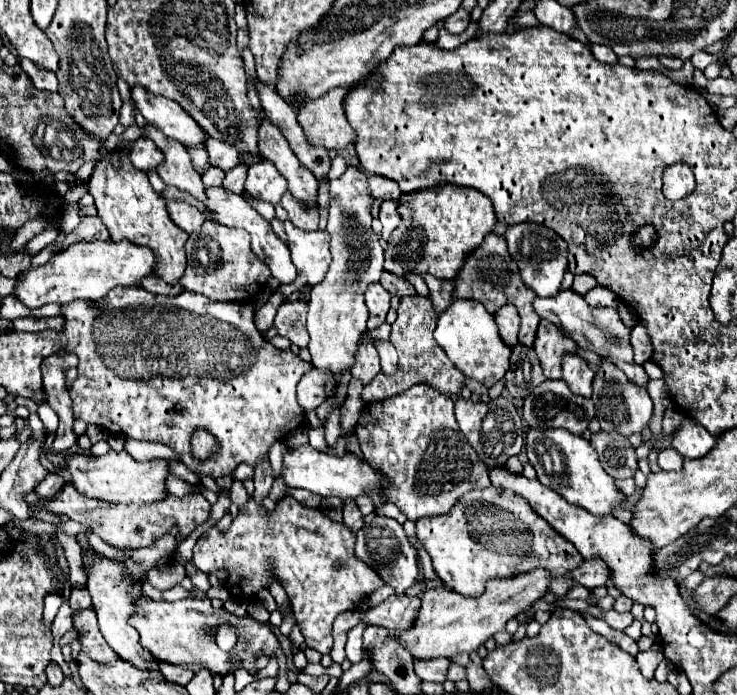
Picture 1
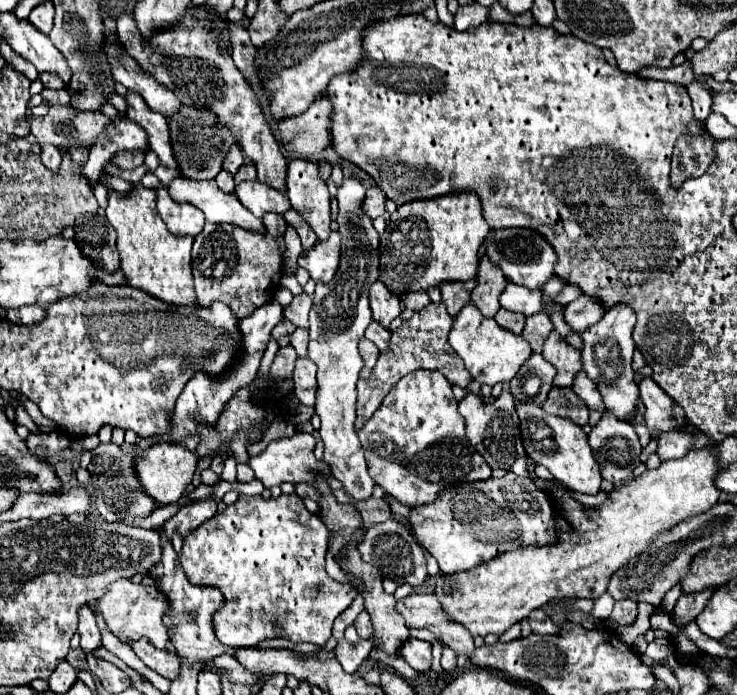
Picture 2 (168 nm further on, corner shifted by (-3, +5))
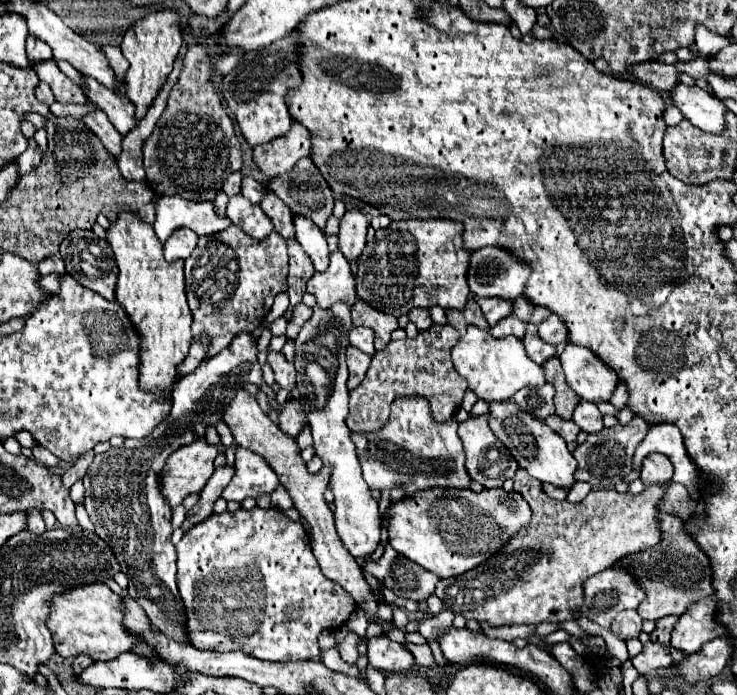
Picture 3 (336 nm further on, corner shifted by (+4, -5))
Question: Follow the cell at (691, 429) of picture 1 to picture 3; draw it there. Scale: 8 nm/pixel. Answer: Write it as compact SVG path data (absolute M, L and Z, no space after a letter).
M649 454L643 458L643 468L641 468L641 482L645 486L653 486L653 484L667 484L671 480L673 474L673 466L669 462L667 456L663 454Z

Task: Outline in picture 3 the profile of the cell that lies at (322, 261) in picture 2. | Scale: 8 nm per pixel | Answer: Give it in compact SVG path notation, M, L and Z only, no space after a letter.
M339 250L331 254L327 272L317 272L311 282L307 282L307 292L317 298L317 304L321 308L331 308L335 302L347 302L349 306L357 302L351 264L343 258L343 254L339 254Z

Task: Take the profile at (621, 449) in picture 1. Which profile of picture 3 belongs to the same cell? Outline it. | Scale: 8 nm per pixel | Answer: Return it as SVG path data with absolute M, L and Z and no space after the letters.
M639 416L631 420L631 424L617 424L613 428L603 428L599 434L589 434L583 444L579 444L573 452L577 460L577 470L575 470L575 480L579 482L589 482L593 490L601 488L613 488L617 482L623 480L631 472L631 458L637 448L637 444L645 438L647 434L647 424L641 422Z

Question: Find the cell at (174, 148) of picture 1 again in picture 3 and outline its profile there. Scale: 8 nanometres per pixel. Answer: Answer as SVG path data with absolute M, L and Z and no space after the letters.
M83 76L85 88L87 88L87 98L91 104L95 104L99 110L103 110L109 118L109 122L117 128L119 134L127 134L131 132L137 122L135 122L135 106L131 106L131 102L123 96L123 94L115 94L115 90L105 88L101 82L97 82L95 78Z

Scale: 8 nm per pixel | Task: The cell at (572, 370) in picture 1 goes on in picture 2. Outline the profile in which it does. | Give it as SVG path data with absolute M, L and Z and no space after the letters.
M578 372L574 376L572 390L586 402L586 406L590 410L600 410L602 412L602 396L600 396L596 384L586 376L586 372Z

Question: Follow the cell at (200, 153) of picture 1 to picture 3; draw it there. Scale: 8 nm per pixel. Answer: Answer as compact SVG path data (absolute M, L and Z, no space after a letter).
M193 46L183 56L183 70L167 98L167 108L143 146L147 184L159 196L179 194L193 202L213 202L231 172L241 170L241 148L233 122L219 102L211 82L213 68L205 46Z

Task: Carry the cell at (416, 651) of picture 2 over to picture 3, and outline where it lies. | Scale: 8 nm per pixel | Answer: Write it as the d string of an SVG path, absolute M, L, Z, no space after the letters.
M387 636L369 638L367 646L369 646L369 652L367 652L369 664L373 668L379 668L379 670L387 672L387 674L407 672L415 662L411 652L403 644L393 642Z

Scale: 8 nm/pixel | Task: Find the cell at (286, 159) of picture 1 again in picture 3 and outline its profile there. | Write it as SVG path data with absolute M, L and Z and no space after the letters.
M293 216L293 220L297 230L297 242L303 246L305 254L311 258L315 270L325 272L329 266L329 248L327 248L325 234L309 218Z

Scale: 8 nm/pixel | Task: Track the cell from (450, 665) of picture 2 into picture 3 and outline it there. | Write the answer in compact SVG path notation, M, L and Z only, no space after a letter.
M405 642L403 644L411 654L413 654L413 658L415 658L415 662L419 664L419 666L433 666L435 664L435 660L433 660L433 654L431 654L431 648L427 646L427 644L421 644L421 646L417 646L417 644L411 644L411 642Z

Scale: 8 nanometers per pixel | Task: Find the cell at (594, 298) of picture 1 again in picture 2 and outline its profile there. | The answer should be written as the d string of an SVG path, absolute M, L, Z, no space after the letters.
M582 294L580 298L576 298L574 302L570 302L570 304L566 306L564 320L566 320L576 332L584 332L588 326L596 324L604 314L606 314L606 306L604 306L604 302L602 302L600 298Z

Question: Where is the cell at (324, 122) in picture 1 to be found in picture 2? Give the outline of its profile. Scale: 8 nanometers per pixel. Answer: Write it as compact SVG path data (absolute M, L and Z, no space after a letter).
M322 96L320 100L314 100L306 112L284 118L278 128L286 150L296 152L298 156L312 156L328 148L332 142L332 112L332 102Z

